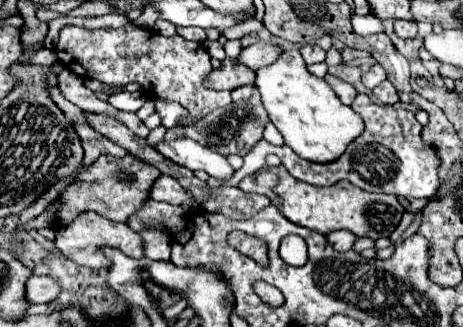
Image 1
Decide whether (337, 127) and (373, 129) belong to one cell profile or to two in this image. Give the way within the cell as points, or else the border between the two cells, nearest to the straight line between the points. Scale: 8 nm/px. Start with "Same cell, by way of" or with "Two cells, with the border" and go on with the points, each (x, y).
Two cells, with the border (320, 163), (333, 162), (333, 159), (338, 159), (347, 150), (347, 147), (364, 131), (364, 121), (359, 113), (352, 110), (351, 105)

